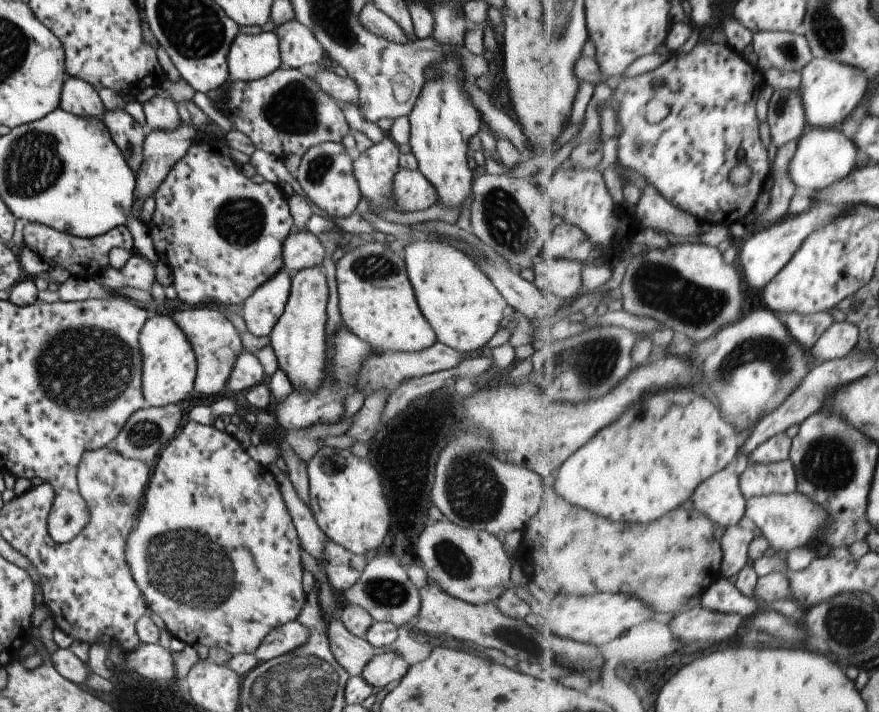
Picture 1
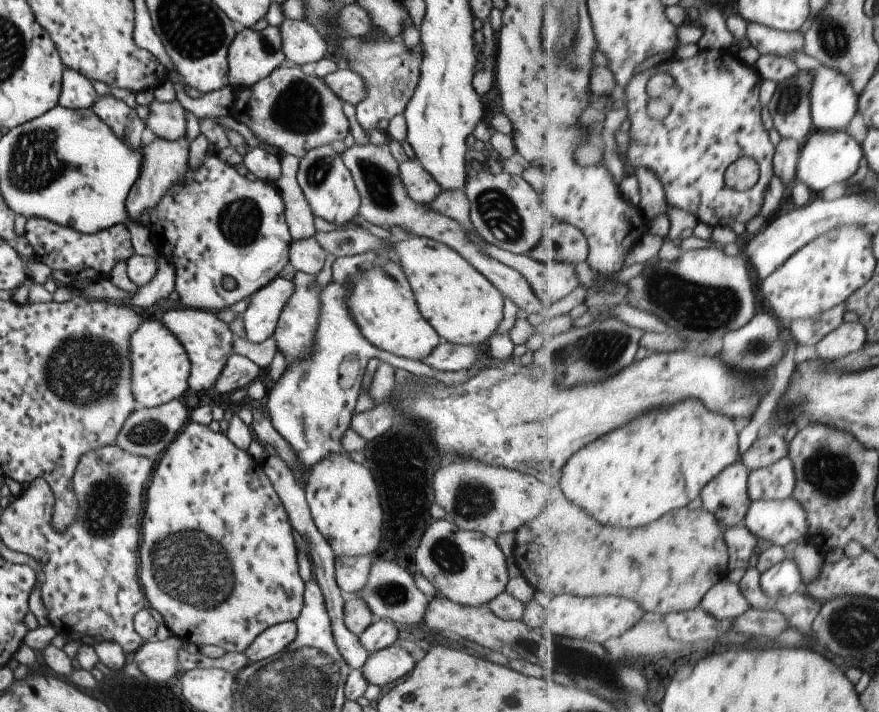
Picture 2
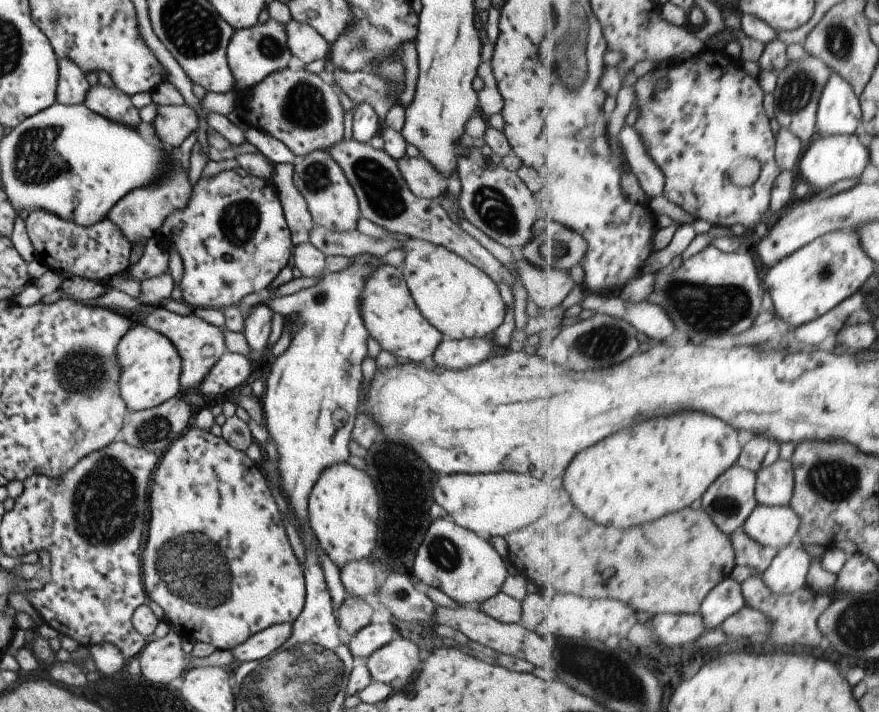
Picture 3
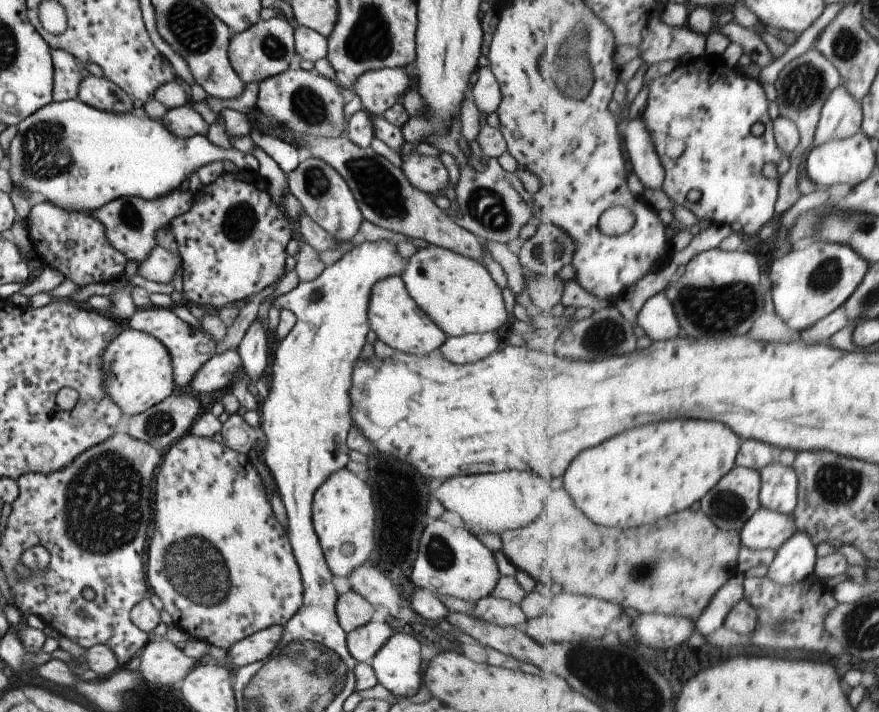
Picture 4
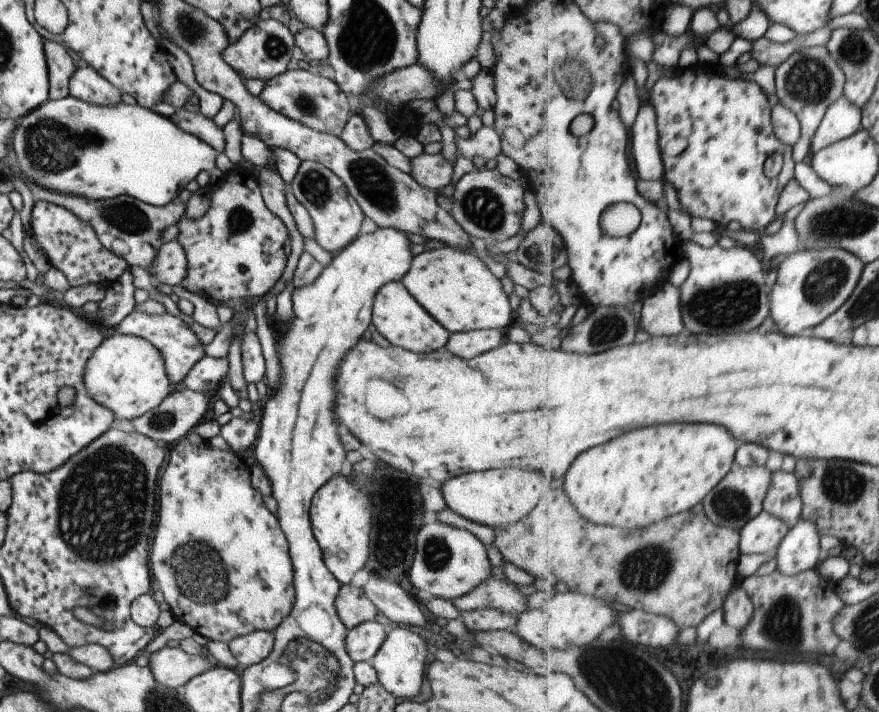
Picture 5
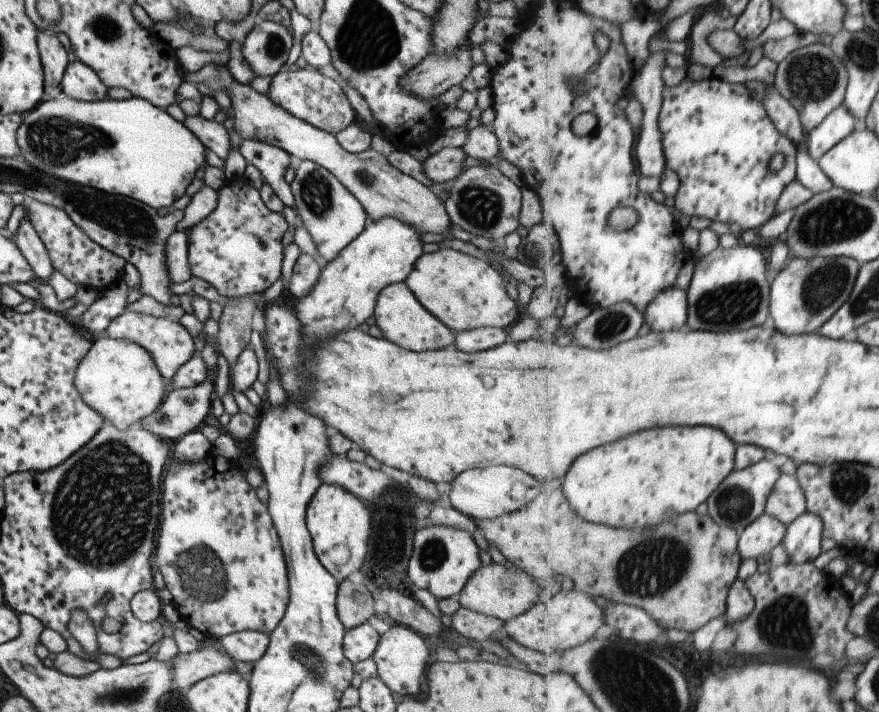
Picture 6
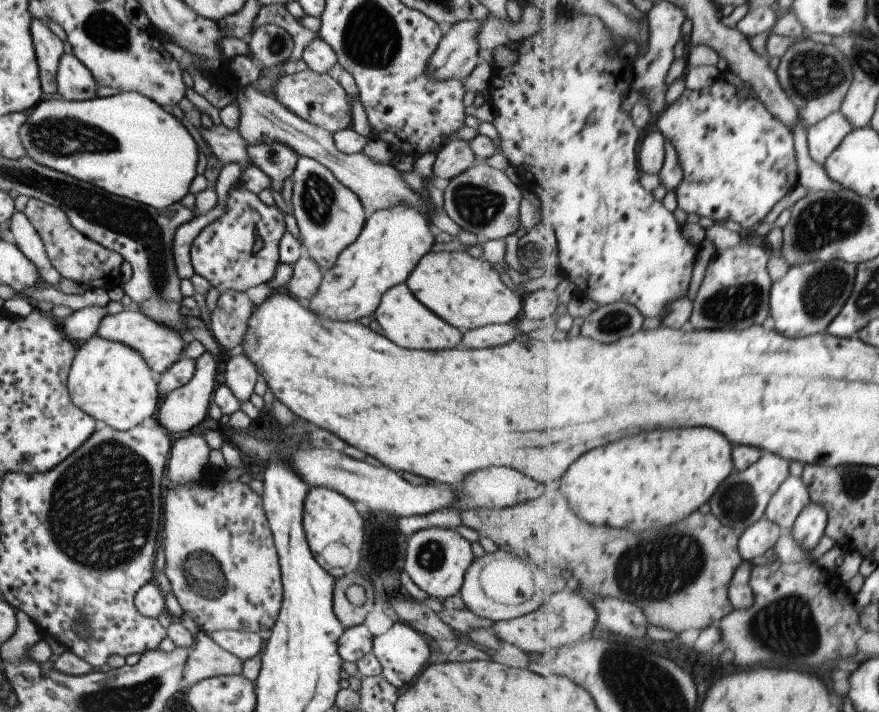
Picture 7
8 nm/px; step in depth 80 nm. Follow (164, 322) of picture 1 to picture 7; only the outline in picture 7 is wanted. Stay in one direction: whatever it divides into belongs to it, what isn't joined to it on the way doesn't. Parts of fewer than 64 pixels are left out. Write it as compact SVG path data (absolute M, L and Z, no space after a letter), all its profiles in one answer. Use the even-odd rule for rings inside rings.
M94 335L77 345L65 388L71 404L83 410L97 424L125 431L139 425L157 408L159 396L155 382L155 376L135 350Z

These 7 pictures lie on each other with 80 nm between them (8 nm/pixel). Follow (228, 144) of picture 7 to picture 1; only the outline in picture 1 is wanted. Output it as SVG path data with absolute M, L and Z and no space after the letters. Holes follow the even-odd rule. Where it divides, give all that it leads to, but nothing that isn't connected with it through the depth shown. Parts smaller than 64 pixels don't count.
M155 95L140 105L142 106L146 125L151 131L173 130L181 123L175 109L175 103L165 96Z

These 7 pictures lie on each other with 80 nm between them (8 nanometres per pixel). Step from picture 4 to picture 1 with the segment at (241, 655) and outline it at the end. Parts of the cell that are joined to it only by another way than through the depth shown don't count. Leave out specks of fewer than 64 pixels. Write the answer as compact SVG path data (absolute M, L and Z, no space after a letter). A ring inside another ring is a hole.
M289 621L267 633L253 654L259 661L268 661L300 647L308 641L308 628L299 621Z

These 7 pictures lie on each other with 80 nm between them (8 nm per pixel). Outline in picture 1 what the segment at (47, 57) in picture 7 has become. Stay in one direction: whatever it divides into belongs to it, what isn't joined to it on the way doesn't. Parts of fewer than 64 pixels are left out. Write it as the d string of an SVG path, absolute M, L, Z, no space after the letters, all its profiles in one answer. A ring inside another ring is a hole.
M69 76L63 81L58 108L78 117L95 117L101 122L105 110L90 84Z

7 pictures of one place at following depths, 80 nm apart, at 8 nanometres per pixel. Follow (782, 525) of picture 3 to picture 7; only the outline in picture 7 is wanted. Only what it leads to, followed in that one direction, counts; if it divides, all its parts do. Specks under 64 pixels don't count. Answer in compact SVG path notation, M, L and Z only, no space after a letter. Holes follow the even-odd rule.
M764 517L740 537L738 543L740 554L744 560L753 561L778 545L782 534L783 530L779 523L775 524L771 519Z

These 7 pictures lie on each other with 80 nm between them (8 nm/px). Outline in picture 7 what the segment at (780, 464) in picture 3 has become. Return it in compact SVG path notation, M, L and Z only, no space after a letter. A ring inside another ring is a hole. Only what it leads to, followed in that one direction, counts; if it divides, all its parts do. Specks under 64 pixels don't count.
M790 476L771 500L765 518L779 523L783 532L794 529L799 514L811 503L810 488L802 477Z

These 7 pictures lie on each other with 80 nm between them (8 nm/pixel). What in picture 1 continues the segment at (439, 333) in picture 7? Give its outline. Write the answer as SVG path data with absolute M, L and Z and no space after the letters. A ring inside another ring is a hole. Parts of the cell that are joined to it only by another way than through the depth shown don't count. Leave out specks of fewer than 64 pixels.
M373 240L349 249L335 263L335 278L342 325L371 348L415 353L436 341L417 306L404 260L384 243Z

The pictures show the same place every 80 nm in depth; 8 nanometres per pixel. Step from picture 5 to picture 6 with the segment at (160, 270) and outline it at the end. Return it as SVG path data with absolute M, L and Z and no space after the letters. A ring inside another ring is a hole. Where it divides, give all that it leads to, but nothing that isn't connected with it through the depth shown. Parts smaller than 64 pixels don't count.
M190 229L174 231L165 244L165 266L171 283L184 282L191 278L187 259L187 234Z

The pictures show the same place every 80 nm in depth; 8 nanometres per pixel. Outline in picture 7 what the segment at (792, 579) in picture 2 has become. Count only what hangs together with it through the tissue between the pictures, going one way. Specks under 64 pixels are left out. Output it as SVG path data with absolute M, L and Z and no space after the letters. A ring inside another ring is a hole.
M811 502L802 511L802 514L799 514L798 521L795 522L792 530L795 534L795 540L807 550L813 550L819 544L821 538L826 535L829 512L825 508L827 506L823 506L823 504Z

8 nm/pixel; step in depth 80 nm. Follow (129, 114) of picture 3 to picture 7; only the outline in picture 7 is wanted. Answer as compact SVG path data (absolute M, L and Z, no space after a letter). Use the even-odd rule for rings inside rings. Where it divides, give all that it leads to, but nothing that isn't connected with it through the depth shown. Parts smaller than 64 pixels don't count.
M61 54L55 70L56 93L67 101L93 99L98 87L89 70L84 68L72 54Z

